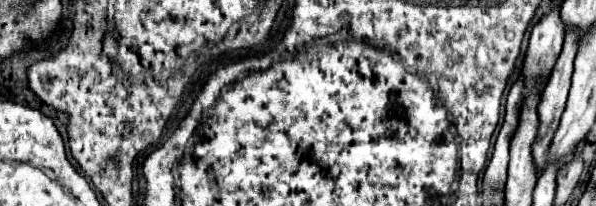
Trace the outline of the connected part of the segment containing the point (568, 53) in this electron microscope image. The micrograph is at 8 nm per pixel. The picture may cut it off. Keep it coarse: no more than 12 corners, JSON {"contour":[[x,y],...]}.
{"contour":[[577,29],[565,37],[541,103],[541,127],[533,143],[537,171],[545,163],[549,143],[563,113]]}

